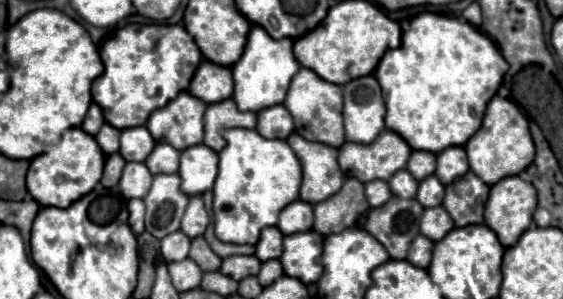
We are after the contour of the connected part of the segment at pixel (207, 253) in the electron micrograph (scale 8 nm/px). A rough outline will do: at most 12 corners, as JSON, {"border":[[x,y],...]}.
{"border":[[204,237],[192,241],[188,257],[202,271],[218,271],[222,259]]}

